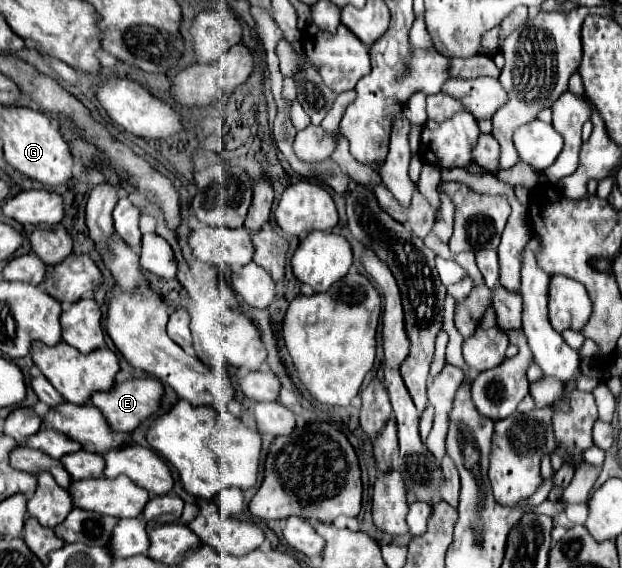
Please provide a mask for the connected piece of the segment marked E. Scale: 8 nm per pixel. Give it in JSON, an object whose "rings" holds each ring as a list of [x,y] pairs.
{"rings":[[[128,379],[110,391],[96,391],[90,403],[104,413],[110,429],[130,433],[140,421],[158,411],[164,387],[156,379]]]}

